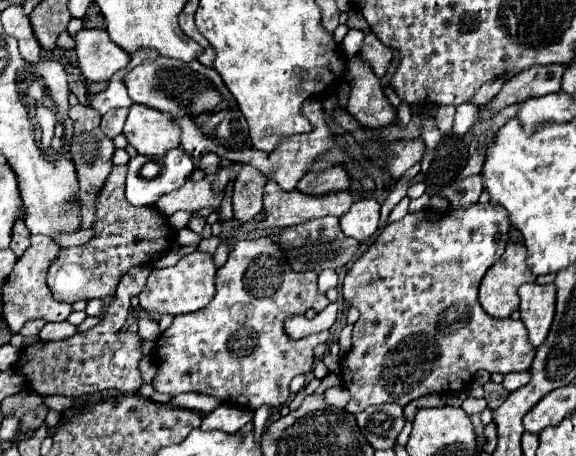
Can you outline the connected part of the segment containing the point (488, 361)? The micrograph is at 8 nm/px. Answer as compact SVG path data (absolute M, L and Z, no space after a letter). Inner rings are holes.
M478 202L478 204L472 204L472 208L458 210L454 214L452 212L442 214L442 212L434 212L434 210L420 210L420 212L414 212L414 214L406 214L402 220L388 224L378 234L378 238L370 244L370 248L352 264L350 272L344 278L344 288L342 288L344 298L360 310L360 318L354 324L354 332L352 332L352 348L342 360L342 384L352 394L350 402L344 408L346 412L358 414L358 412L366 410L372 404L388 404L388 402L406 406L408 402L412 402L420 396L426 396L426 394L460 392L474 380L474 374L478 370L488 370L490 374L492 372L510 374L510 372L526 372L530 368L530 364L534 360L534 346L528 340L528 330L522 324L522 320L492 318L482 310L482 306L478 302L478 284L484 278L486 270L504 254L504 248L506 248L506 242L508 242L508 230L510 230L510 220L508 220L508 214L502 208L494 208L492 204L480 204Z

